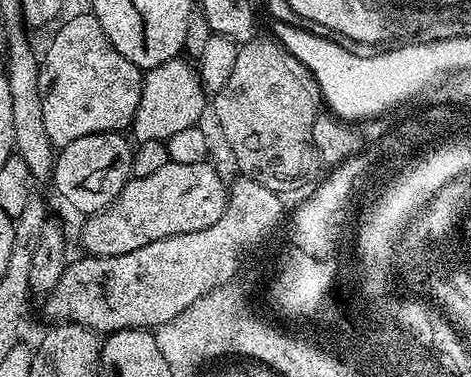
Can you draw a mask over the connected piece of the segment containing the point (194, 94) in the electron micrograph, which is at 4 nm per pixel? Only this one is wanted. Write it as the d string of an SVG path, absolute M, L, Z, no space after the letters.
M186 58L164 62L143 75L140 106L136 106L132 125L133 139L138 144L153 140L166 141L172 138L172 134L176 134L176 130L195 127L203 119L207 108L208 93L202 86L195 65Z

